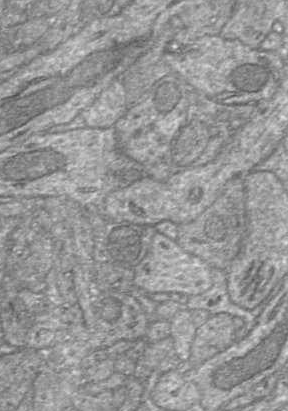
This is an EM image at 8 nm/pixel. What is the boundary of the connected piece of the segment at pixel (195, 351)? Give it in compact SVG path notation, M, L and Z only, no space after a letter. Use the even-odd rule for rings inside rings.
M228 313L212 315L207 322L197 329L191 347L187 367L195 367L216 354L237 343L234 316Z

